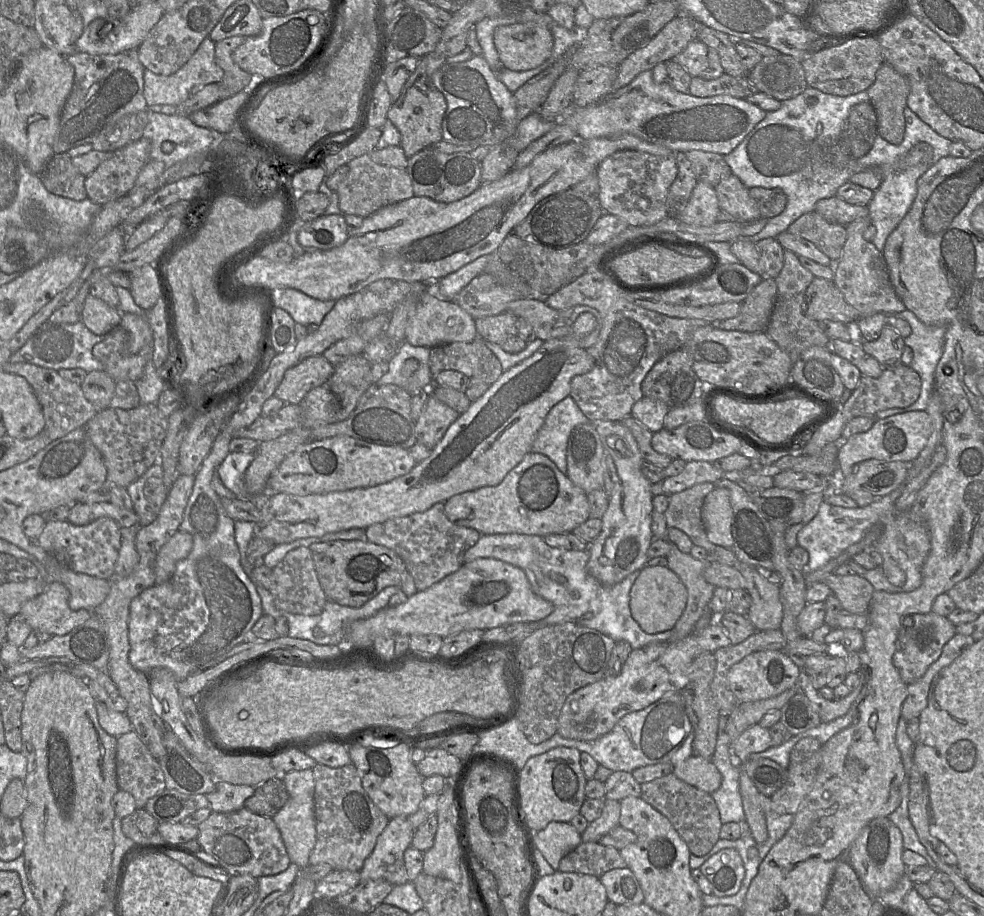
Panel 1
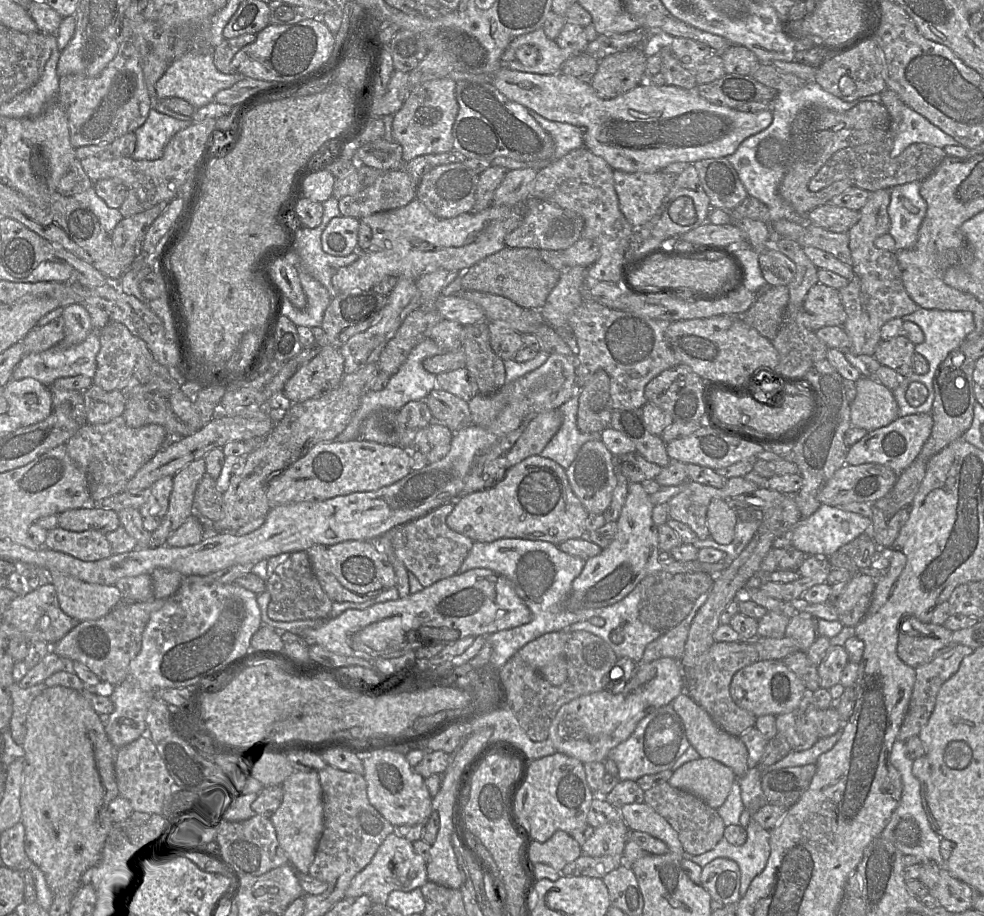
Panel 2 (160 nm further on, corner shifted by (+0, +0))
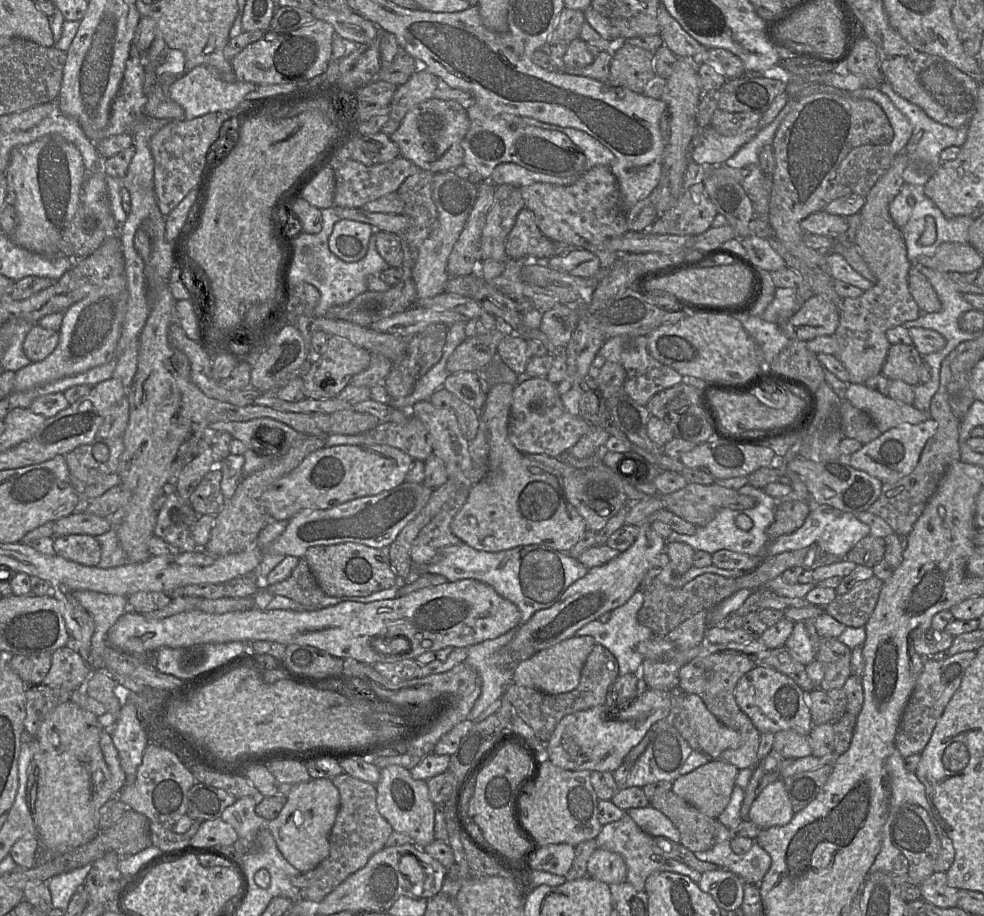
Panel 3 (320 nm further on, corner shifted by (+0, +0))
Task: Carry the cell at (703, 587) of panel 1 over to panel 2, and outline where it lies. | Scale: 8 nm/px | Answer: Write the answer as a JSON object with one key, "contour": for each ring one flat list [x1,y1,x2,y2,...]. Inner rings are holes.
{"contour":[[709,592,701,595,696,600,691,612,682,622,674,628,663,632,658,639,649,643,644,650,643,657,639,664,650,663,664,657,669,657,680,662,684,655,685,644,692,621,698,610,705,603,708,595]]}

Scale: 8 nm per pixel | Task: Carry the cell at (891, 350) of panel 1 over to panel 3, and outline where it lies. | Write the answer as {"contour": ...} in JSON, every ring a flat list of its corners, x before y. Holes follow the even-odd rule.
{"contour":[[892,344,881,373,890,380,901,380,911,386,920,383,923,359,913,344]]}

